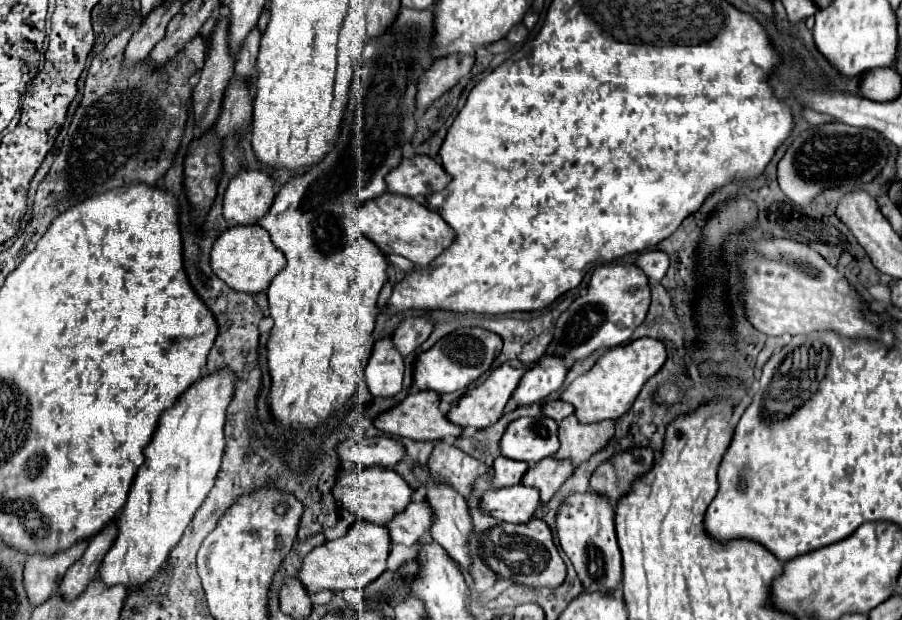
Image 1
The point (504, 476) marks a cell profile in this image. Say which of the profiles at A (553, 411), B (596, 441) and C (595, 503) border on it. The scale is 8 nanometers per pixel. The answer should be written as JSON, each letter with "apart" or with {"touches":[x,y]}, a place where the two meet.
{"A":"apart","B":"apart","C":"apart"}

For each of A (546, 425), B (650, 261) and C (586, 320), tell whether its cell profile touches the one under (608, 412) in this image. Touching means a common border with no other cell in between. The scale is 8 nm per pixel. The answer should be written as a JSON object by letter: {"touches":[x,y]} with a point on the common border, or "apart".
{"A":"apart","B":"apart","C":{"touches":[619,345]}}

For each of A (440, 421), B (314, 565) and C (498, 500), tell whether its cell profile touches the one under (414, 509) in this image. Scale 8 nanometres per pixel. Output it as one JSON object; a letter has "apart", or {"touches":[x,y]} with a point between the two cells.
{"A":"apart","B":{"touches":[388,535]},"C":"apart"}

